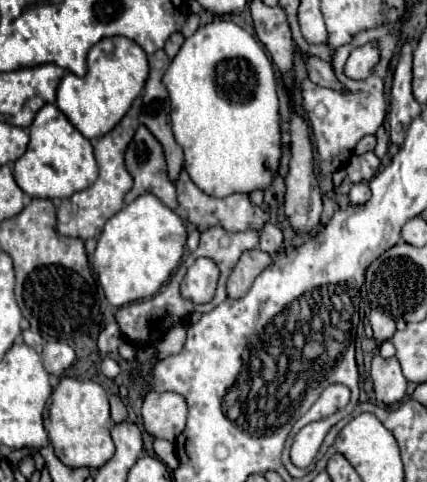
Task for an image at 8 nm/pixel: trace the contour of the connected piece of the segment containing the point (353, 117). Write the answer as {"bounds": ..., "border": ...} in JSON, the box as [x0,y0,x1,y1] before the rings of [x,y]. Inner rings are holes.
{"bounds":[299,17,405,175],"border":[[[401,17],[397,21],[397,25],[393,27],[393,31],[389,30],[389,25],[381,25],[374,29],[361,31],[351,43],[337,47],[337,51],[333,53],[333,73],[337,77],[337,81],[343,85],[343,93],[335,91],[335,89],[325,89],[319,87],[310,80],[304,79],[299,85],[301,89],[302,108],[305,111],[307,121],[313,127],[313,135],[315,135],[315,145],[317,145],[317,153],[319,153],[319,167],[321,167],[321,175],[331,175],[337,169],[329,169],[329,167],[345,167],[353,155],[353,147],[359,143],[359,139],[363,139],[365,135],[373,135],[379,125],[385,119],[385,109],[387,109],[387,101],[385,101],[385,75],[389,69],[389,63],[393,59],[393,53],[397,51],[399,45],[399,31],[401,25],[405,23],[405,17]],[[369,39],[381,39],[381,59],[373,68],[373,73],[365,80],[347,79],[343,75],[343,65],[349,57],[349,53],[363,45]]]}

